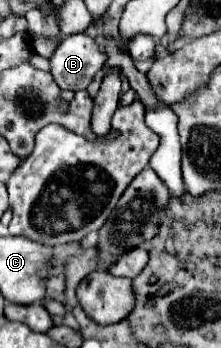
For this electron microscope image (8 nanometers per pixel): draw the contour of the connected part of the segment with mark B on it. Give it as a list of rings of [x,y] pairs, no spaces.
[[[69,35],[55,47],[53,55],[49,57],[49,67],[51,67],[51,75],[53,75],[55,83],[63,91],[79,91],[79,89],[87,89],[87,85],[91,83],[91,79],[103,67],[105,61],[107,61],[107,57],[99,51],[97,43],[91,37],[87,37],[87,35]]]

